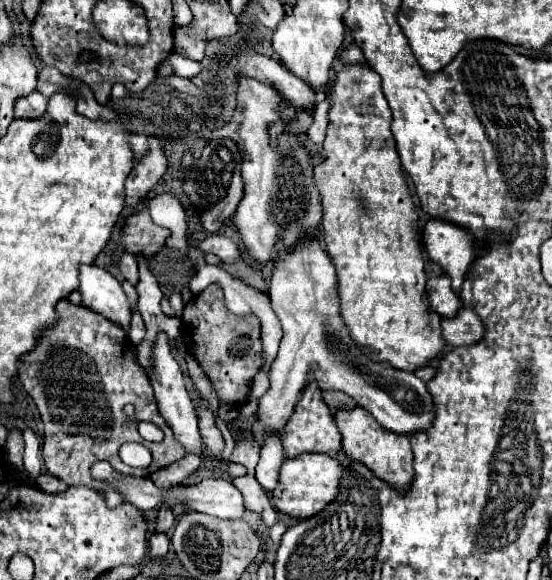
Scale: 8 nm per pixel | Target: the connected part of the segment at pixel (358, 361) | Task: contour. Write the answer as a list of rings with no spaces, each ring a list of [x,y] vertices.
[[[305,236],[289,248],[283,244],[283,238],[277,238],[277,260],[271,268],[269,296],[273,310],[281,320],[283,338],[269,372],[271,386],[259,400],[259,412],[251,426],[251,434],[259,446],[269,432],[281,434],[311,380],[317,380],[323,390],[349,394],[387,430],[411,434],[433,422],[433,404],[425,382],[411,372],[399,372],[391,364],[371,360],[371,356],[349,336],[339,310],[335,264],[323,246],[323,236]]]

